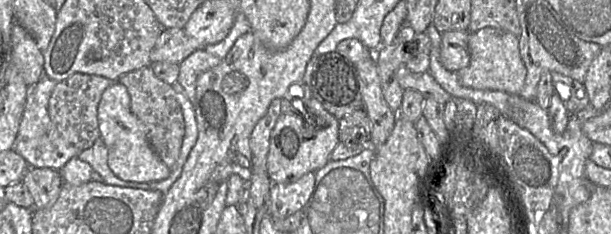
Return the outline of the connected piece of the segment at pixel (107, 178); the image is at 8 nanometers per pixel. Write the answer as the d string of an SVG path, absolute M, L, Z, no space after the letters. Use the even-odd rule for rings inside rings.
M101 138L78 154L78 158L91 165L103 179L103 183L119 187L141 188L148 190L146 182L124 181L118 178L108 166L108 149Z

